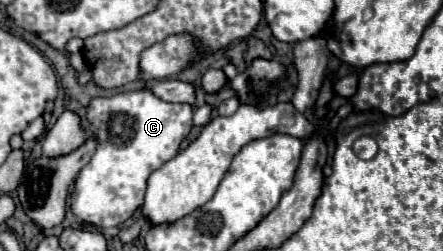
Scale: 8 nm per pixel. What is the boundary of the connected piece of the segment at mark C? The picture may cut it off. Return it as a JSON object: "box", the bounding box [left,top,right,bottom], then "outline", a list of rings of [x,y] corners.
{"box":[71,86,193,226],"outline":[[[143,86],[139,90],[119,92],[113,96],[95,96],[87,104],[87,120],[91,124],[91,132],[97,140],[97,148],[93,158],[87,166],[79,172],[79,178],[75,180],[75,190],[71,196],[71,210],[77,218],[85,220],[91,226],[119,226],[125,220],[133,216],[137,208],[143,204],[147,178],[151,172],[155,172],[159,166],[163,166],[167,160],[171,160],[179,152],[179,144],[185,140],[185,136],[193,128],[193,108],[187,104],[173,104],[165,102],[159,96],[151,92],[149,86]]]}

